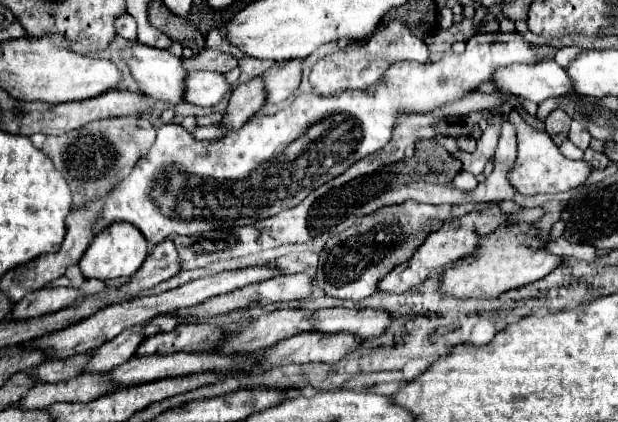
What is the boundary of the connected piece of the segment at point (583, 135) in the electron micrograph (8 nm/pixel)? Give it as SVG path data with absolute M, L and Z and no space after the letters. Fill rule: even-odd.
M572 121L572 125L570 125L570 133L568 133L568 139L570 139L574 145L578 145L580 149L586 149L592 137L590 137L590 133L586 131L586 127L584 127L582 123Z

